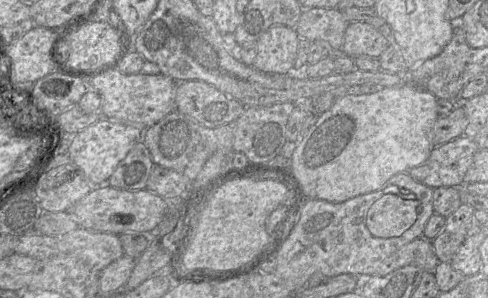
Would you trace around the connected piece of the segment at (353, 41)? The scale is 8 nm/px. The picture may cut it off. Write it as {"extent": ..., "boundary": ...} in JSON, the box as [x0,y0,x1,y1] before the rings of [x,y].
{"extent":[341,21,388,61],"boundary":[[[355,21],[346,28],[341,52],[354,61],[360,55],[379,58],[388,45],[388,40],[373,26],[365,21]]]}

